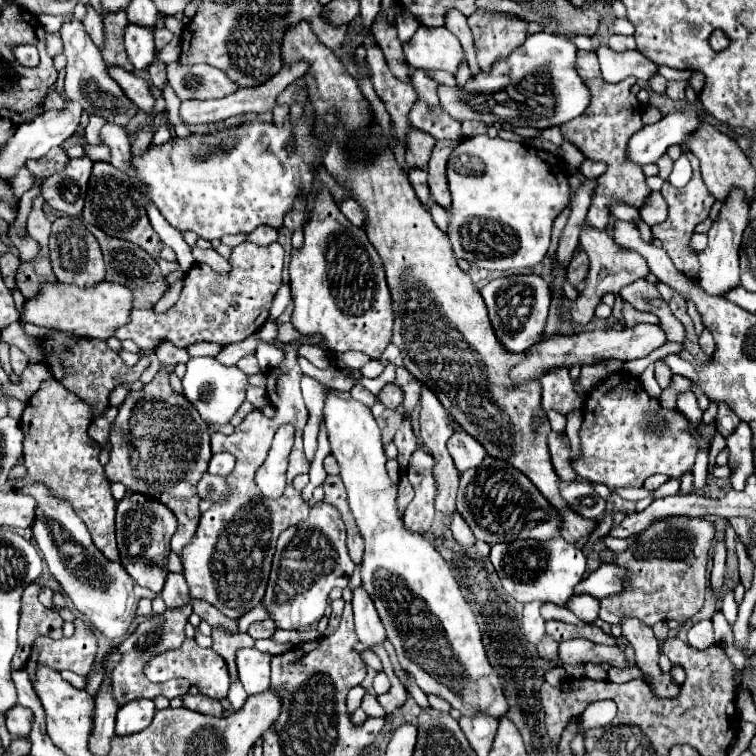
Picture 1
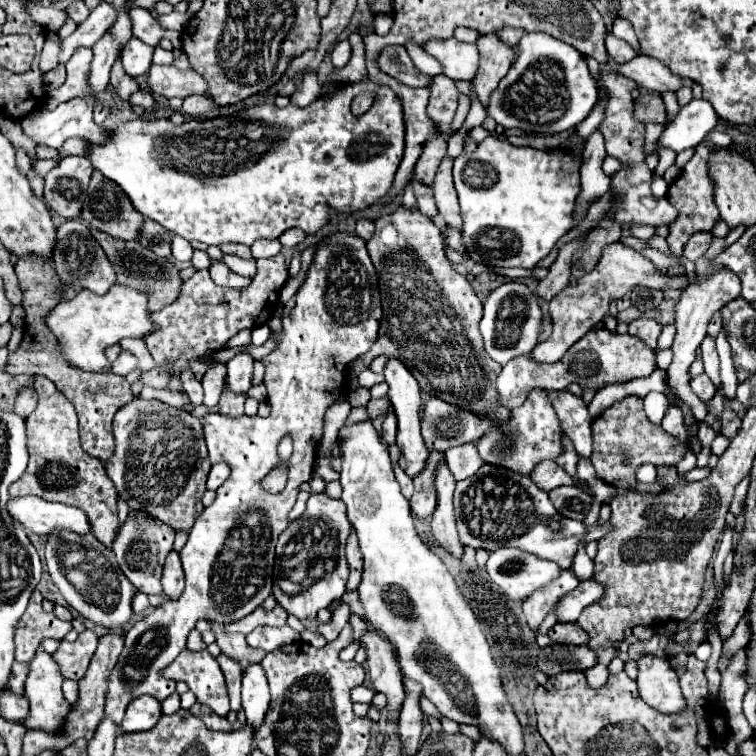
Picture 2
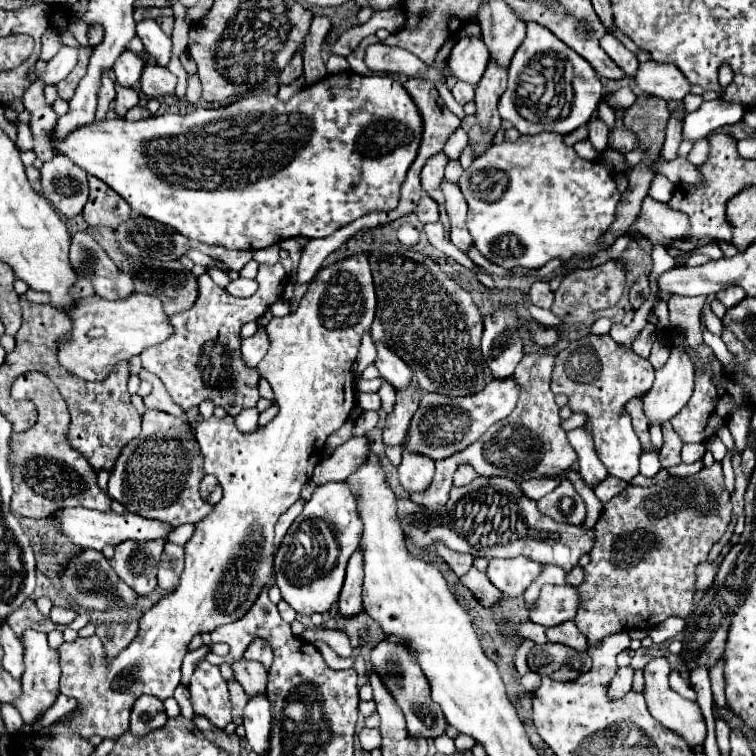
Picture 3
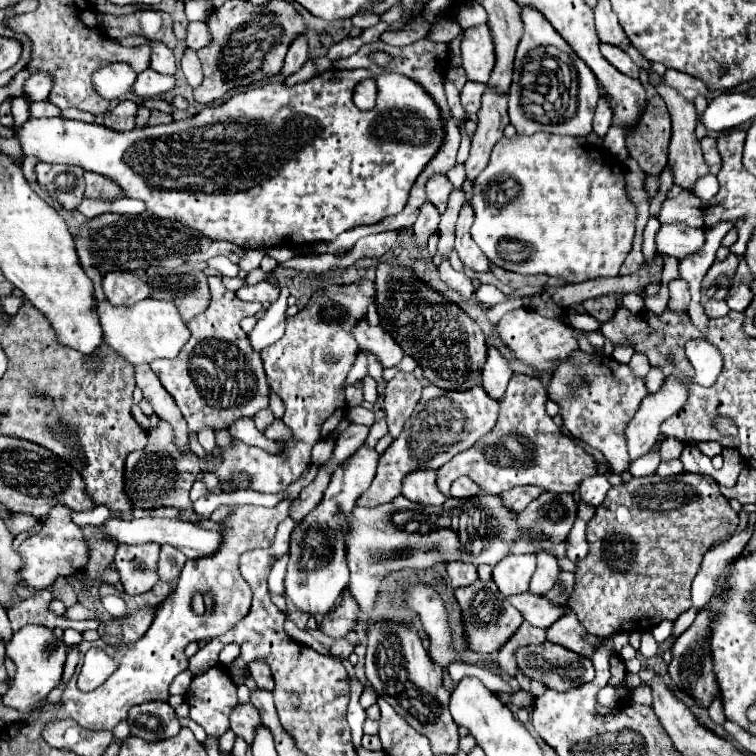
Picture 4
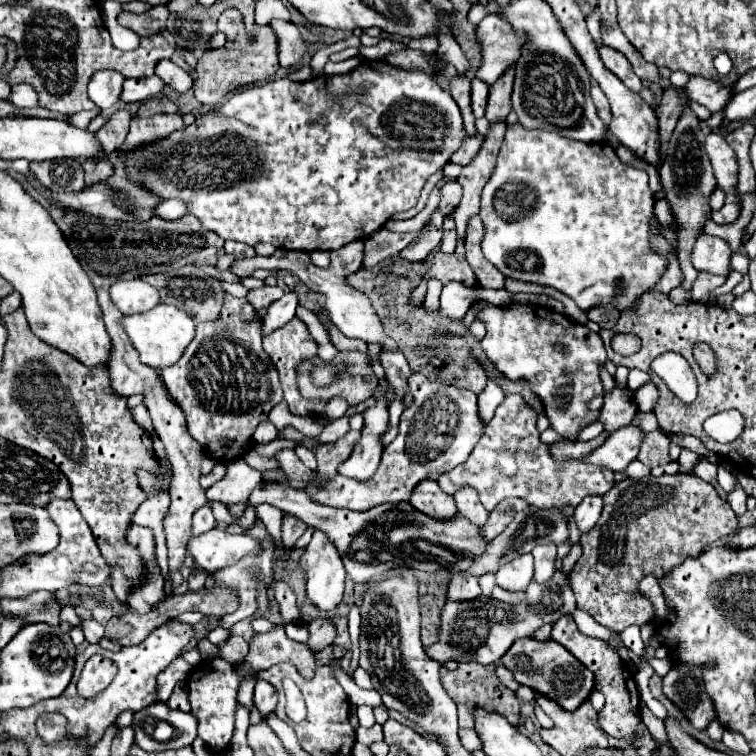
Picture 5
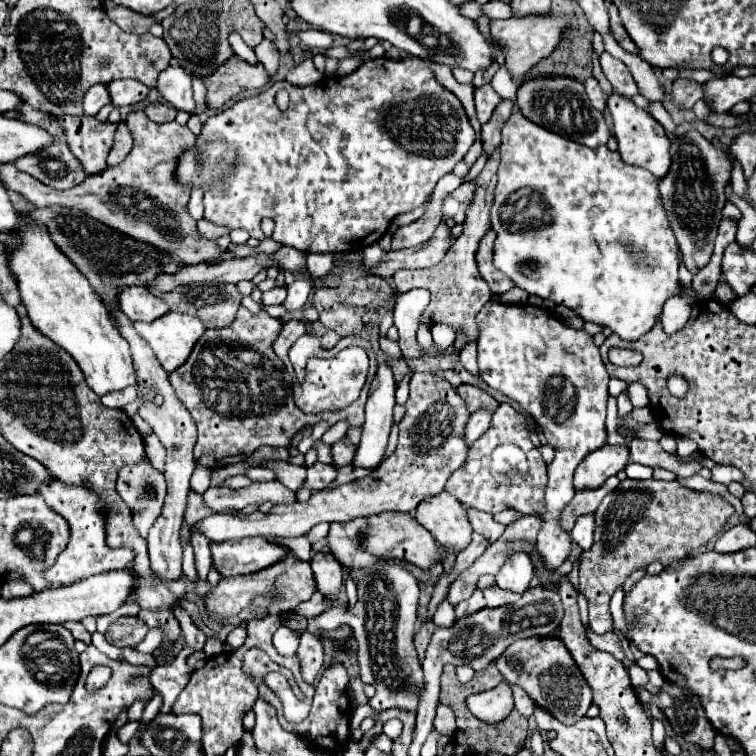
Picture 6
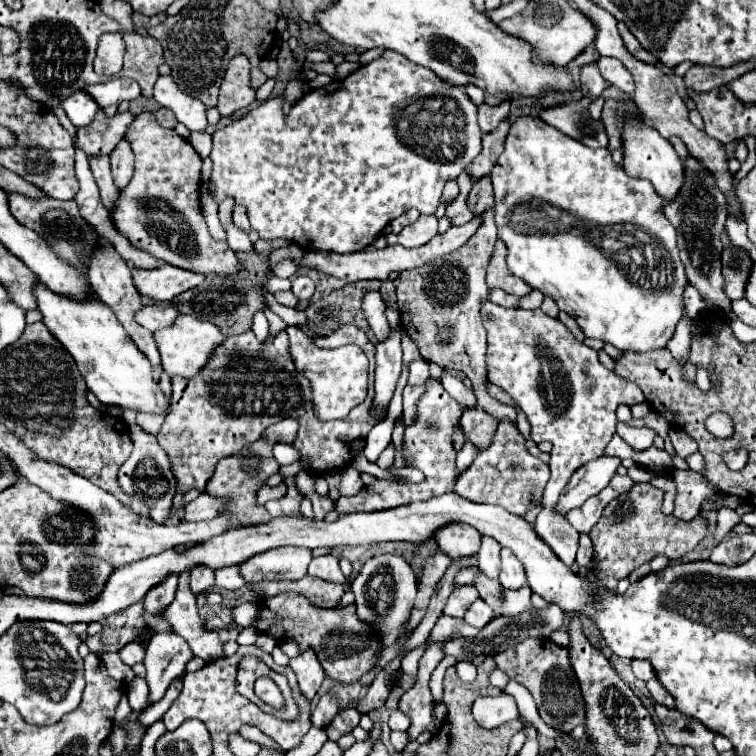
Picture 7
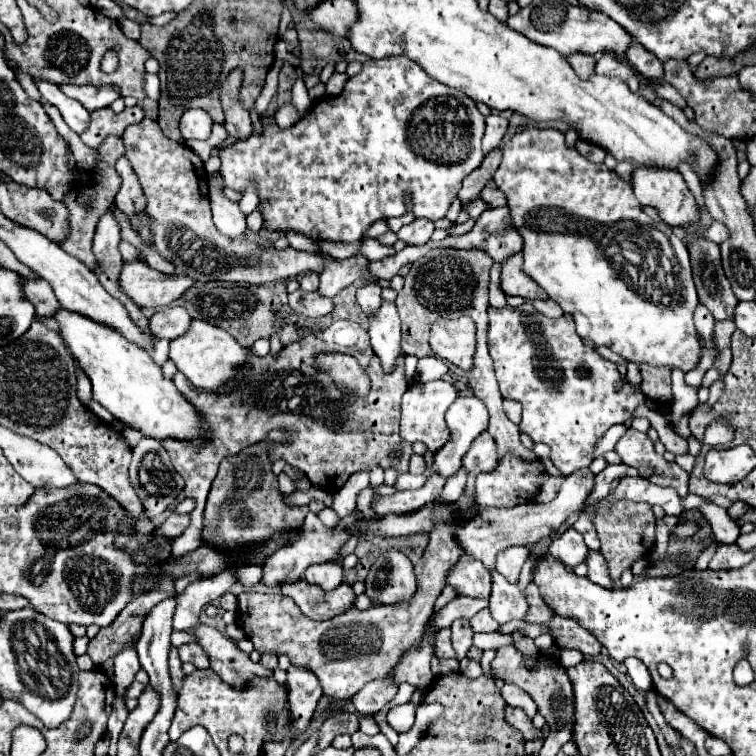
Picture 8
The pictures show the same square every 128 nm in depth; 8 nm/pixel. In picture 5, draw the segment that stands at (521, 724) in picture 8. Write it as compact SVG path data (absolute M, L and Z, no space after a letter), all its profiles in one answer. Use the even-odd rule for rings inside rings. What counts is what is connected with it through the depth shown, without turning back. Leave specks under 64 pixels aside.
M498 666L498 670L496 670L496 676L500 678L500 682L508 688L508 690L518 690L518 682L512 678L512 672L508 670L508 668L504 668L504 666Z

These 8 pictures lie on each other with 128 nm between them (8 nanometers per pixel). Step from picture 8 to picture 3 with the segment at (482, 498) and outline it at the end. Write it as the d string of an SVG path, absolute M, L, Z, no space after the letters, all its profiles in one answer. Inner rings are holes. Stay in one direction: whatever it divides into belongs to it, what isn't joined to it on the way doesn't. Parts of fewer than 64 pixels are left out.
M528 354L520 360L516 366L512 378L520 386L520 396L516 402L516 408L512 414L496 426L488 428L488 432L476 440L466 450L436 462L436 474L432 480L432 486L424 494L410 496L420 506L428 508L440 508L448 500L448 494L452 490L452 476L460 464L470 464L478 476L502 476L510 478L514 482L530 480L530 478L550 478L550 476L562 476L572 468L576 462L576 452L568 444L566 432L562 430L562 420L558 416L558 406L554 402L554 394L550 390L550 374L552 374L552 362L554 356L550 354Z

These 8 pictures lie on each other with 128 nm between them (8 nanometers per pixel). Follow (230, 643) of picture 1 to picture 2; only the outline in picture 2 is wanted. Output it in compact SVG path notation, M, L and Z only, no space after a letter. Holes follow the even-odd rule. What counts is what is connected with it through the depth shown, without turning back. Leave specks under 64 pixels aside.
M224 654L218 658L218 664L226 676L226 686L228 686L228 694L230 694L230 708L234 712L240 712L240 684L242 684L242 672L240 666L236 666L236 662L232 662L230 658L224 658Z

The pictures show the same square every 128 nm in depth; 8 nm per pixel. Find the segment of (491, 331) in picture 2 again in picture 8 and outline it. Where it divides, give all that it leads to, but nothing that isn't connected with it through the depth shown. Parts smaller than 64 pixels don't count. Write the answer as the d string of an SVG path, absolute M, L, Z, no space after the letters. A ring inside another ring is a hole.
M460 468L452 478L448 478L438 502L440 504L454 504L456 498L460 498L460 494L464 490L464 482L466 482L466 474L464 474L464 468Z

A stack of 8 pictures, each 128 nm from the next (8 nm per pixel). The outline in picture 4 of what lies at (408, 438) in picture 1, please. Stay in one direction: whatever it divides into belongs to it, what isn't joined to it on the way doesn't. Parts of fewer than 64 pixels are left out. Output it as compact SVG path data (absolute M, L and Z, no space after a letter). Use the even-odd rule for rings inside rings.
M360 318L352 330L356 342L360 348L370 350L372 354L378 356L384 368L396 368L404 356L402 348L394 342L394 338L384 330L382 324L370 326L368 318ZM416 470L402 482L402 494L422 506L442 506L446 496L436 486L434 470Z

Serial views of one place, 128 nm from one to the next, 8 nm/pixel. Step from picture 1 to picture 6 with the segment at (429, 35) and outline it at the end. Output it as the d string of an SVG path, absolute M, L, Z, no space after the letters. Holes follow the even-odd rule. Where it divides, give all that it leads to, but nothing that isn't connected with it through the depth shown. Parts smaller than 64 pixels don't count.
M548 12L542 16L526 16L526 18L512 16L508 20L492 20L490 32L492 32L494 40L502 46L502 50L506 54L506 66L508 66L510 74L516 78L516 76L528 74L530 68L534 68L538 62L546 60L556 50L566 26L568 26L566 16Z

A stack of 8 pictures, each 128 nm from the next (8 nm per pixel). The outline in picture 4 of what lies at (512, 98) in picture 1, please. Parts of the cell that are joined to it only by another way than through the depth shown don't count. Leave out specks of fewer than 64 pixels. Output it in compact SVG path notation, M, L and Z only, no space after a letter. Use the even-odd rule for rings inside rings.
M522 6L520 18L524 24L524 34L516 50L514 80L508 92L510 122L520 134L550 132L574 138L588 136L592 132L592 118L600 96L596 76L536 8ZM552 82L554 104L548 102Z

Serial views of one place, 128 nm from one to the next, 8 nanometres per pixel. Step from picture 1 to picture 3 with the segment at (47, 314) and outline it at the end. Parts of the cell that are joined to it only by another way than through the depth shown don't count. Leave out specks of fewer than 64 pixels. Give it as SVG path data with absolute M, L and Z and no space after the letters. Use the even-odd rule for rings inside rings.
M132 294L128 300L104 300L100 296L82 298L76 302L74 310L70 312L72 320L72 340L62 342L58 350L60 364L70 370L72 374L84 380L100 380L112 372L112 366L122 360L130 360L132 356L142 354L142 350L162 344L174 334L168 314L164 314L164 306L156 296L146 294ZM92 328L102 328L104 334L100 338L88 338L86 332Z

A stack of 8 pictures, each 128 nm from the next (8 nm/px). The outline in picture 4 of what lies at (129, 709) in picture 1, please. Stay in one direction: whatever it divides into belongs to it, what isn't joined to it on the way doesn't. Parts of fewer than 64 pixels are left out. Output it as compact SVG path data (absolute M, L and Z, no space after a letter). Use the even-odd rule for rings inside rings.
M144 702L134 706L128 716L130 734L146 742L158 742L172 738L180 732L182 720L176 716L168 702Z

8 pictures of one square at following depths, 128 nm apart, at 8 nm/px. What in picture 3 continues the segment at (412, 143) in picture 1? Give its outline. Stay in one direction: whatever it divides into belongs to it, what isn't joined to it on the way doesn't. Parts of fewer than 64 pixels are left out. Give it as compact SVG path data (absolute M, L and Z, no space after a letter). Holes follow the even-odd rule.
M440 152L436 156L432 156L428 160L428 164L424 166L422 170L422 188L428 192L428 196L432 200L438 202L440 216L439 221L442 222L444 226L445 237L449 239L450 237L450 224L448 216L446 216L446 208L444 208L444 194L440 190L440 182L444 178L444 168L448 164L448 158Z

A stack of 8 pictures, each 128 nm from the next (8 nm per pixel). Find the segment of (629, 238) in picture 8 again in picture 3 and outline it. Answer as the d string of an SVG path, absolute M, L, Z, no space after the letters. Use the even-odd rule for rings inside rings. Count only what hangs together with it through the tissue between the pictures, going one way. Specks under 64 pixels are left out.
M544 132L536 136L520 136L516 142L502 142L488 148L484 158L476 158L460 178L460 190L470 206L468 230L476 248L502 268L538 270L552 258L570 262L574 256L592 256L598 250L610 248L600 238L610 230L620 192L616 190L614 174L602 160L588 162L580 158L572 146L566 146L560 134Z

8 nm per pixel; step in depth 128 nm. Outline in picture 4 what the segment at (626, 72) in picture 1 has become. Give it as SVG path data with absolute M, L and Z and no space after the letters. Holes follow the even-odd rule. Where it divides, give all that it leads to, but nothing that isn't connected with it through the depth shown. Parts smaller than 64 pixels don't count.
M666 70L664 80L676 88L684 98L694 100L696 96L708 96L708 88L700 78L692 78L684 72L676 72L676 70Z

